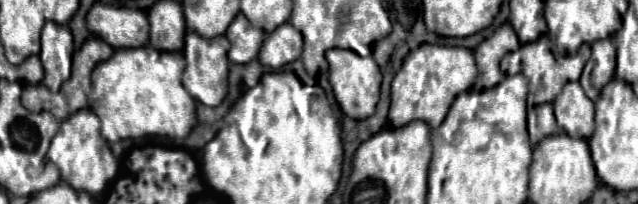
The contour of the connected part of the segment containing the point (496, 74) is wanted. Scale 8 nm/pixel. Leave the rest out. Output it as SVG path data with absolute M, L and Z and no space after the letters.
M510 23L500 25L492 37L484 39L476 49L474 49L474 57L476 57L476 67L478 67L478 79L476 79L476 89L490 89L494 85L500 83L502 79L502 71L500 67L500 59L508 53L508 51L516 51L520 47L520 41L514 33L514 29L510 29Z

